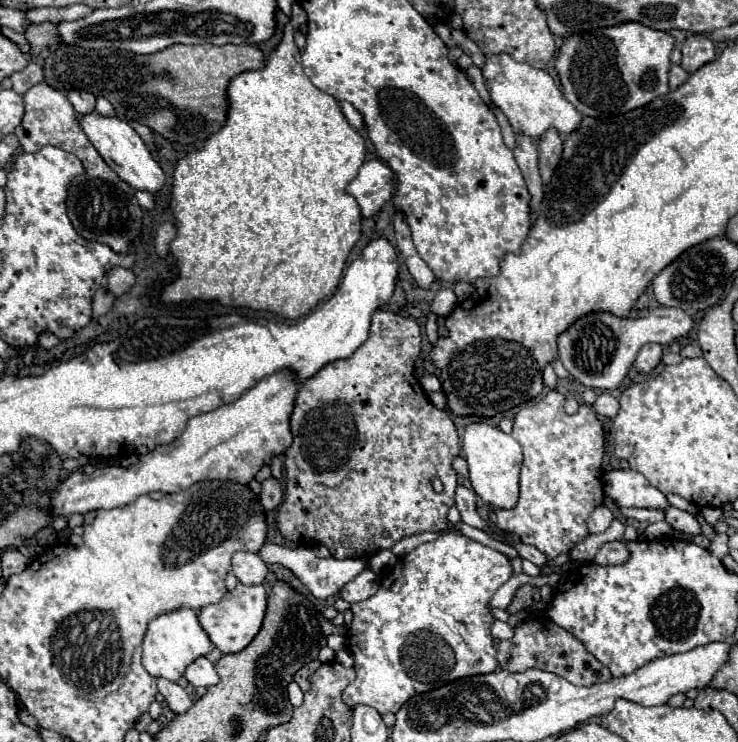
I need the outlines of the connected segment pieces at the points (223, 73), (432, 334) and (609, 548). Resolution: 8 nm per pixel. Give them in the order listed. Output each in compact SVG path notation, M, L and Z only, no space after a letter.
M58 45L46 57L44 77L54 89L86 89L96 97L100 91L114 105L120 119L138 121L170 141L184 145L206 141L228 119L228 83L252 69L264 67L264 55L256 45L170 45L160 53L136 55L120 49L80 49Z
M430 311L426 317L426 335L428 335L430 343L436 343L436 339L438 339L438 315L434 311Z
M612 541L612 543L604 543L598 549L594 561L600 565L616 565L616 563L624 563L628 559L628 555L630 553L622 541Z

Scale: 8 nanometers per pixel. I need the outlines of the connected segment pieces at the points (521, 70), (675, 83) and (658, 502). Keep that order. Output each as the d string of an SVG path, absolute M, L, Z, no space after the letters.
M508 53L488 55L482 75L494 105L508 117L514 133L526 133L532 139L538 139L550 127L556 127L558 133L572 133L582 119L546 71L534 69L528 63L518 63Z
M672 65L672 69L670 69L670 89L680 87L686 79L688 79L688 73L680 65Z
M612 469L604 473L602 487L604 495L614 499L620 507L668 507L664 493L654 489L644 475L632 469Z

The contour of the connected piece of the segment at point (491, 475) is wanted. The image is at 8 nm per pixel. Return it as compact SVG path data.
M474 423L466 427L464 439L462 439L462 451L464 459L468 461L470 469L470 483L476 495L490 507L498 509L512 509L518 501L518 477L522 467L522 447L518 441L500 431L498 427L490 427L486 423Z

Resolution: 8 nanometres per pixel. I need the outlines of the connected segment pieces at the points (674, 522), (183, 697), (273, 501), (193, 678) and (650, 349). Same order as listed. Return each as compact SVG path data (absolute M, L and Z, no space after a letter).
M668 507L666 509L666 523L672 529L676 529L680 533L686 533L686 535L698 535L700 533L700 525L694 519L694 515L686 513L686 511L680 511L676 507Z
M158 679L158 691L164 695L166 705L174 715L186 713L190 709L190 705L192 705L190 693L178 683L172 683L172 681L166 681L166 679Z
M266 479L262 483L262 493L260 493L260 503L264 507L264 511L274 511L280 501L282 501L282 485L276 481L276 479Z
M198 657L194 663L190 663L184 677L194 687L212 687L212 685L216 685L220 681L214 665L206 657Z
M648 343L640 349L636 361L634 361L634 367L636 371L642 375L642 373L650 373L654 367L658 367L660 363L660 357L662 357L662 347L656 345L656 343Z

